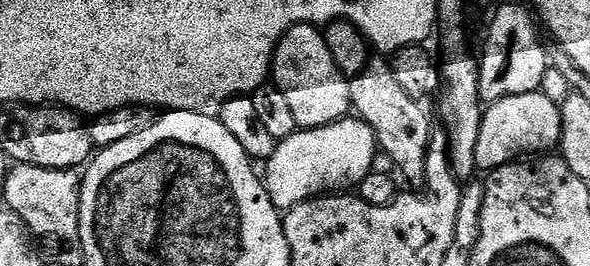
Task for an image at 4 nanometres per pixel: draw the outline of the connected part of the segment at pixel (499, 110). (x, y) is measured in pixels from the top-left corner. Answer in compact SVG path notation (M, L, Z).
M541 92L509 96L500 102L492 102L483 111L483 124L478 140L478 160L476 165L480 171L499 170L511 162L520 161L524 156L543 156L560 145L563 141L563 112L560 103L549 100Z

